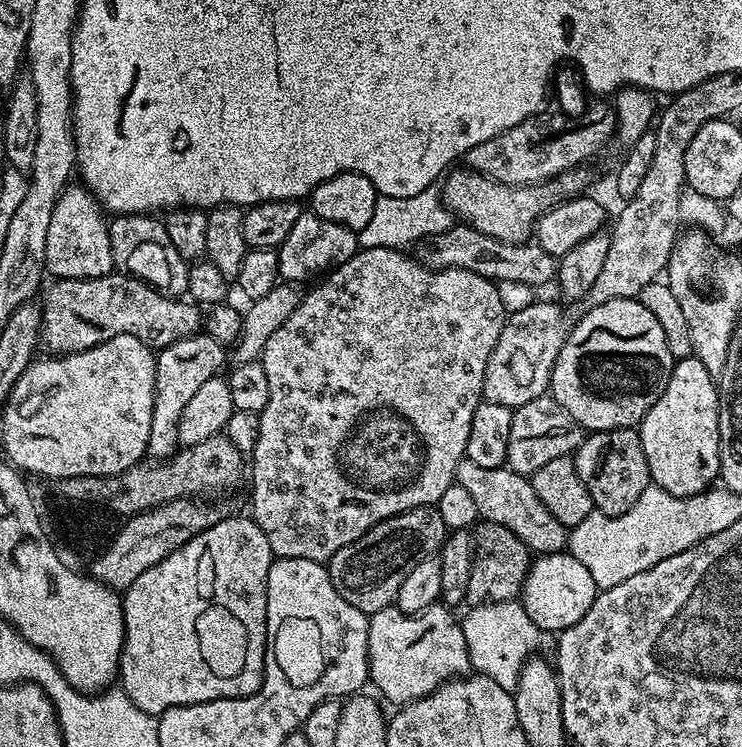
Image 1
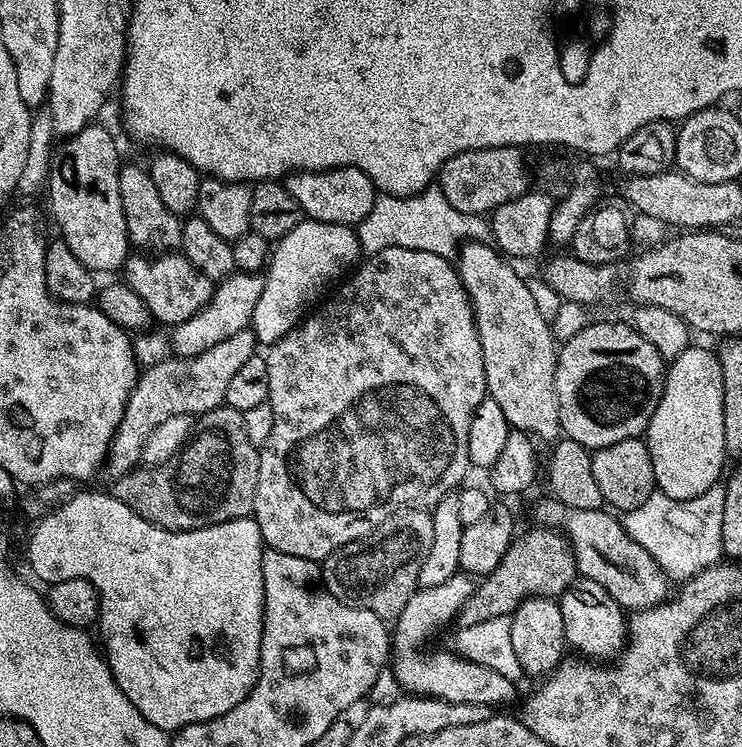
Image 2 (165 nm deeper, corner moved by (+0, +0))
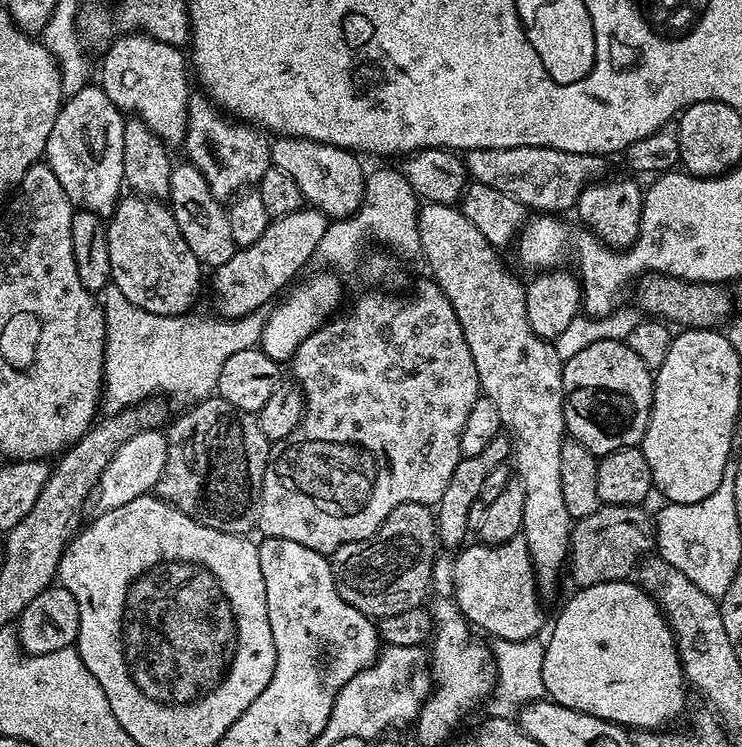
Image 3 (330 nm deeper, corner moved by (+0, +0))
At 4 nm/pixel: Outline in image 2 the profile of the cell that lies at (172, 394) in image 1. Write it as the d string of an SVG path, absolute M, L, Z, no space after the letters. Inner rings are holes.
M235 271L226 279L219 281L212 289L210 302L198 314L194 314L194 318L186 318L186 322L171 329L171 351L180 358L202 354L202 350L210 350L210 346L218 346L218 342L234 338L238 330L249 327L258 298L262 295L264 279L259 272Z

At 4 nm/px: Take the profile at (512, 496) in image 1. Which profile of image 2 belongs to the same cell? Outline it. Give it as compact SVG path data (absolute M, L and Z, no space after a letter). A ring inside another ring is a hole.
M555 498L547 499L540 500L536 504L536 516L540 519L537 521L541 525L563 533L568 543L572 545L576 568L583 579L598 582L598 586L602 586L602 590L606 590L606 594L610 594L610 598L614 598L614 602L618 602L620 607L625 610L655 608L656 605L663 604L665 600L669 599L670 581L668 576L660 569L658 562L654 562L654 558L650 558L650 554L646 554L646 550L642 550L642 546L638 546L638 542L634 542L634 538L630 538L630 534L626 534L623 523L611 511L604 508L574 510L562 502L558 502Z

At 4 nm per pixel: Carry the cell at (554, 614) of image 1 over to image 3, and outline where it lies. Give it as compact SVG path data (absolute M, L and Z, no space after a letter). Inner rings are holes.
M631 579L615 580L614 582L602 582L598 586L590 586L573 591L573 596L564 604L564 609L556 616L556 625L552 628L552 637L544 644L544 657L542 658L542 682L547 699L556 704L566 706L570 710L578 710L590 714L594 718L602 718L611 723L620 725L625 730L660 730L671 720L676 720L684 712L684 688L686 681L684 670L680 665L680 655L676 649L676 640L672 636L672 628L668 625L668 619L656 605L655 600L640 587L639 583Z

